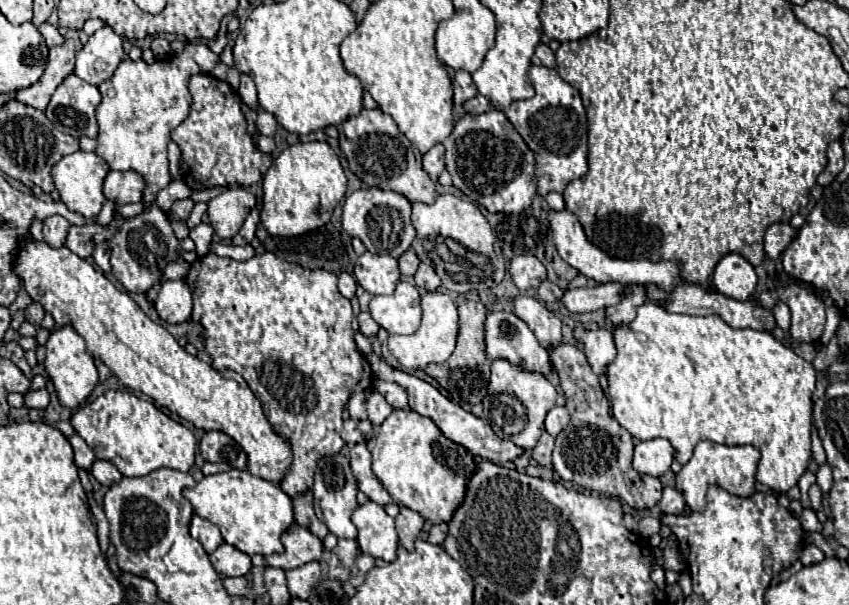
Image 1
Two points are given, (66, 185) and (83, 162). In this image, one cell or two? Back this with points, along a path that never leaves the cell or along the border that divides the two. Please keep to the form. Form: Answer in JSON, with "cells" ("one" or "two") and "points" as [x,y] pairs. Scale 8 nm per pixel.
{"cells":"one","points":[[78,185]]}

